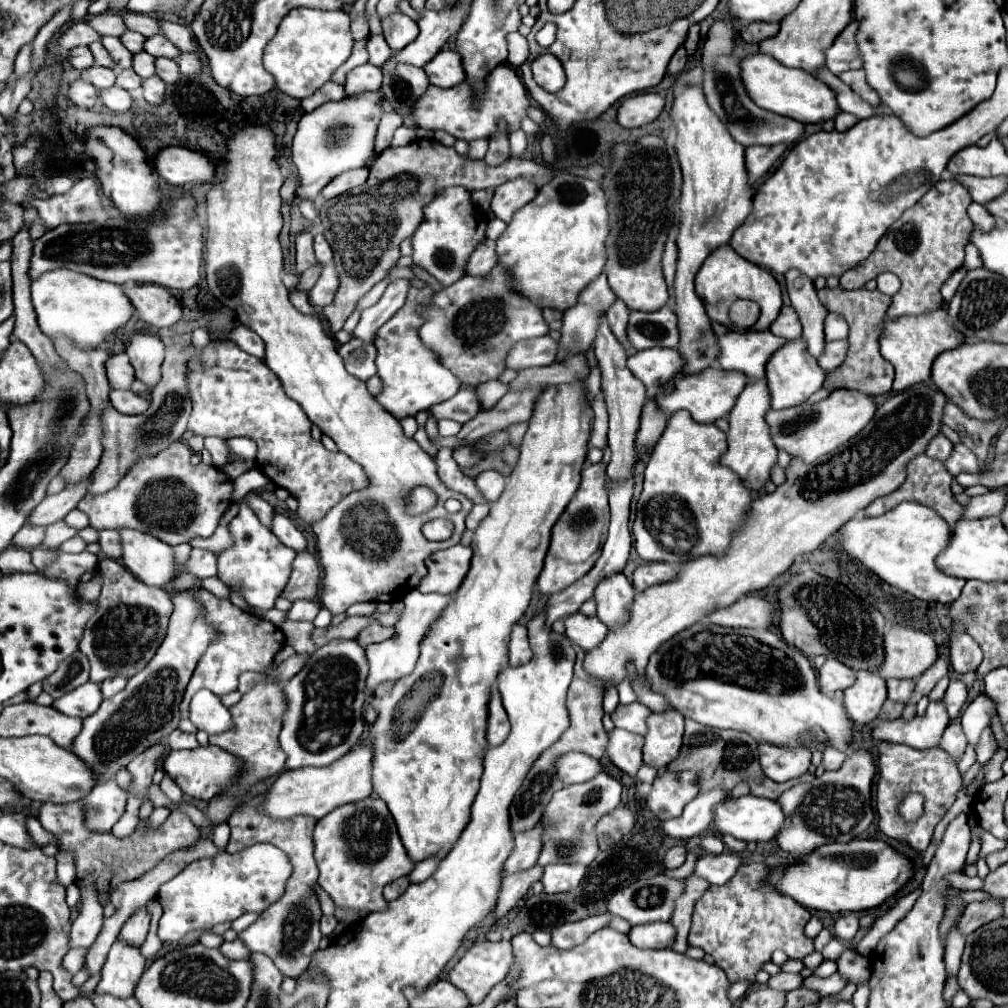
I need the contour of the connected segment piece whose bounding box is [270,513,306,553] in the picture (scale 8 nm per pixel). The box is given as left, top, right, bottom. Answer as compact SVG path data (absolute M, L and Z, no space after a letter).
M274 513L274 521L272 521L272 533L274 535L278 535L278 539L284 543L284 545L288 545L288 547L292 547L294 551L304 551L306 549L306 539L304 539L304 535L294 527L294 523L288 519L288 517L284 517L284 515L280 515L280 513Z

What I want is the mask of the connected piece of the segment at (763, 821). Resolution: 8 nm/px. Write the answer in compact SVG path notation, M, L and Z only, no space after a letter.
M744 795L744 797L730 797L726 803L720 803L716 807L716 827L722 831L722 833L728 833L728 835L734 835L736 839L742 839L742 841L770 841L778 835L778 829L782 827L782 821L784 821L784 813L782 813L782 807L778 805L778 801L772 801L772 799L762 799L762 797L754 797L754 795Z

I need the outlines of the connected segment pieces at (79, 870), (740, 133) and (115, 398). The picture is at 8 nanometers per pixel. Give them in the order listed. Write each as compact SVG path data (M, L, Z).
M42 803L38 821L48 833L54 833L54 837L58 837L58 851L74 853L76 885L92 887L102 905L110 903L110 893L118 889L120 883L142 877L142 873L154 869L154 865L158 865L158 861L162 861L166 853L174 853L174 849L186 849L186 845L194 845L194 841L198 841L198 827L182 811L172 811L168 819L156 829L150 829L148 819L142 819L136 831L124 839L114 837L112 833L94 833L86 829L84 809L80 803Z
M736 17L716 19L704 39L702 45L702 67L704 67L704 95L708 105L718 113L720 121L728 127L730 135L744 147L750 145L776 145L776 143L794 143L800 139L804 125L796 119L760 109L746 93L744 83L740 79L740 65L730 57L734 51L734 41L740 29L740 21Z
M112 389L110 391L110 403L114 405L116 411L124 413L124 415L140 415L148 409L148 401L132 391L118 391L118 389Z

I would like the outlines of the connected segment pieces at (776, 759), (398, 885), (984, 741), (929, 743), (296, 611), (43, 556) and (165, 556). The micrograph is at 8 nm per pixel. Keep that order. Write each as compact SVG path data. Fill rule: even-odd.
M770 743L758 745L760 765L766 777L772 781L790 781L804 775L810 767L808 749L786 749Z
M402 877L402 879L398 879L398 881L392 881L390 885L384 887L384 899L386 899L386 901L398 899L398 897L406 891L408 885L410 885L410 879L408 879L408 877Z
M984 729L980 735L980 741L976 745L976 761L980 765L986 765L992 759L992 755L996 753L996 749L998 749L998 745L992 735L992 729Z
M930 703L924 717L914 717L912 721L894 719L894 721L876 721L872 737L876 741L890 741L910 745L914 749L930 749L938 747L944 729L950 719L942 705Z
M300 599L300 601L292 603L290 611L286 613L286 621L314 621L316 615L318 615L318 611L320 611L318 603Z
M36 547L34 551L32 551L32 563L42 571L50 561L54 559L54 551L48 551L48 549L40 549L40 547Z
M118 529L122 537L122 563L146 585L154 587L166 587L176 577L176 565L172 547L164 541L158 541L158 537L150 537L150 533L138 533L138 529Z

